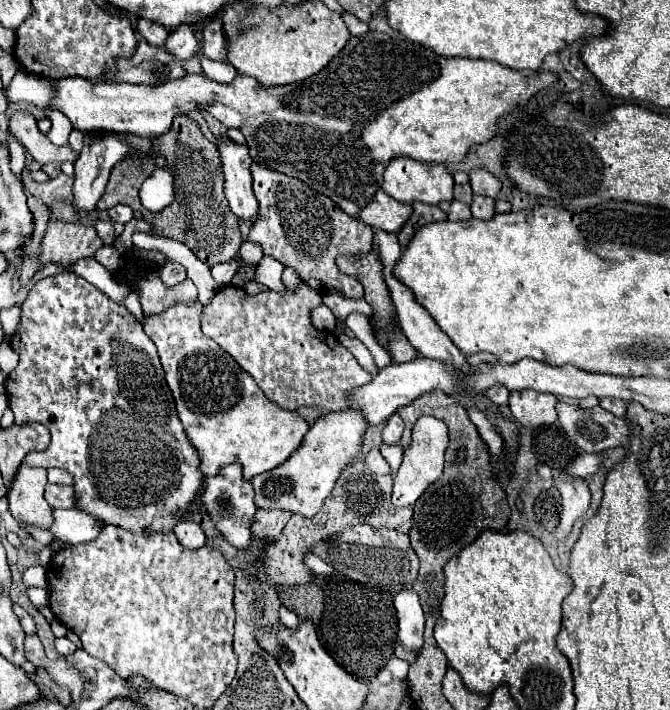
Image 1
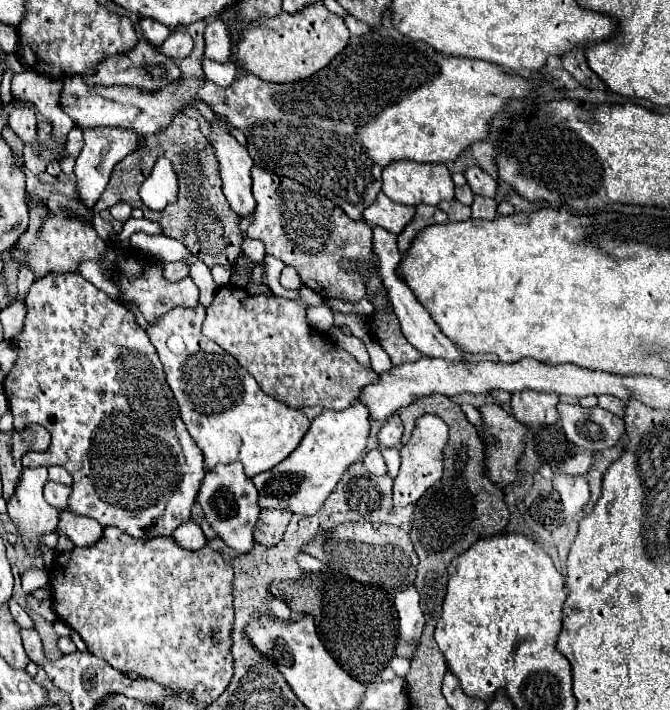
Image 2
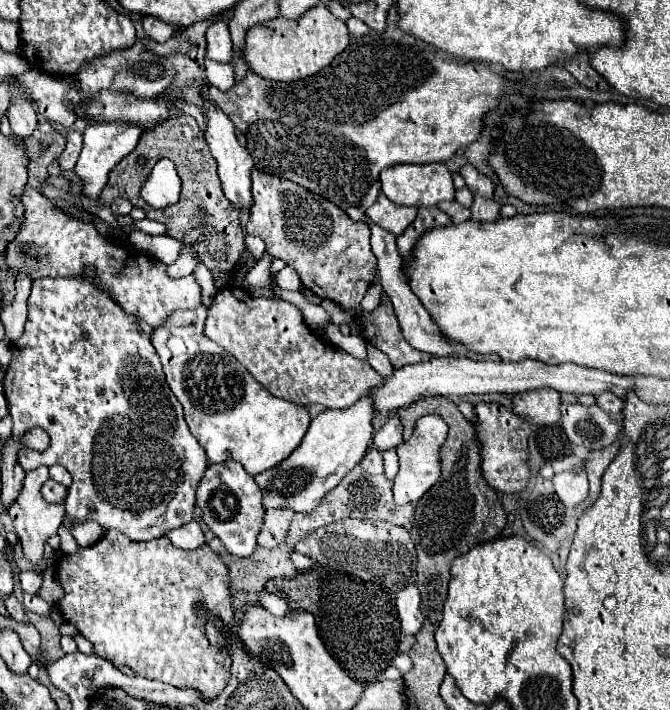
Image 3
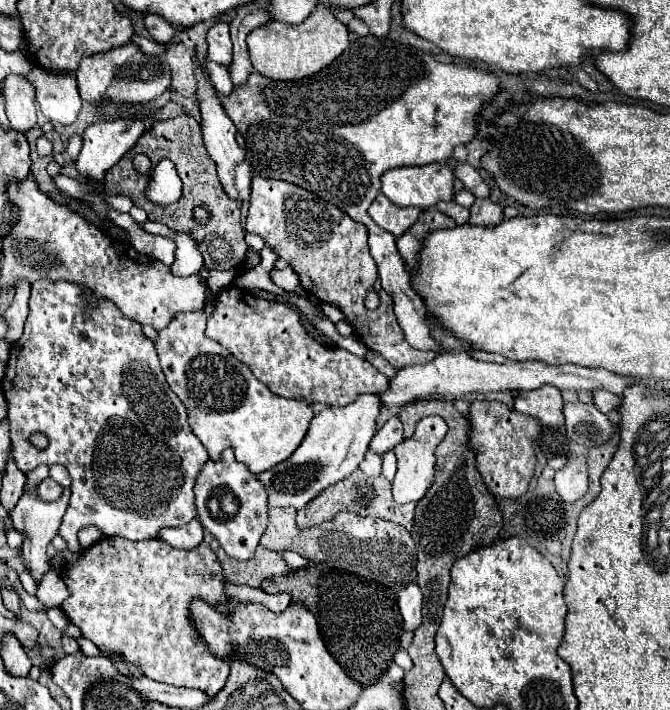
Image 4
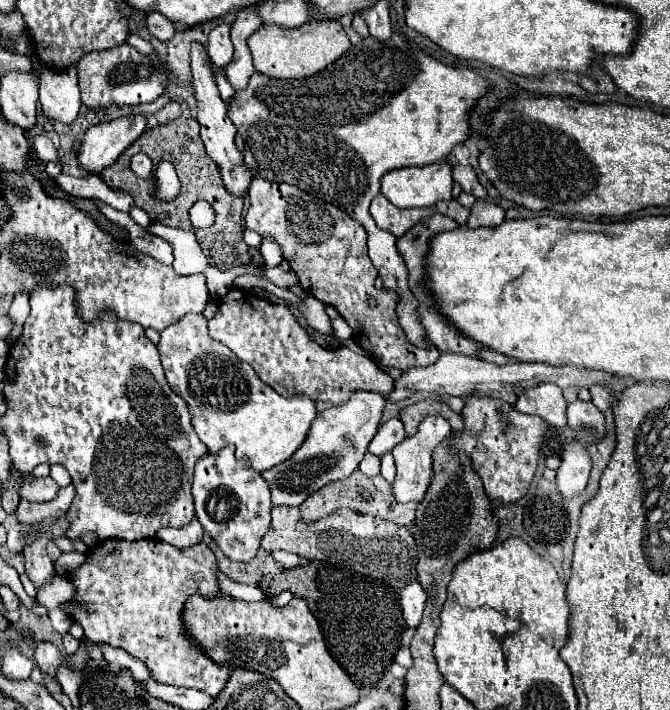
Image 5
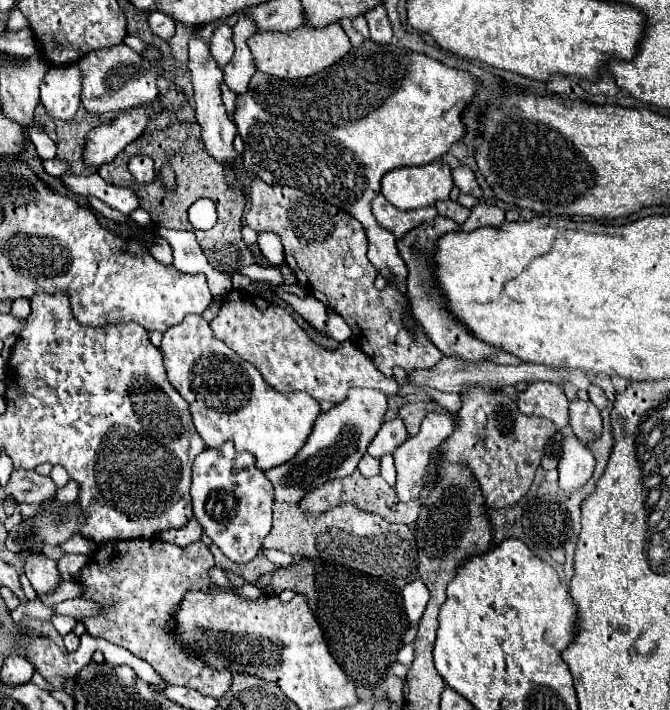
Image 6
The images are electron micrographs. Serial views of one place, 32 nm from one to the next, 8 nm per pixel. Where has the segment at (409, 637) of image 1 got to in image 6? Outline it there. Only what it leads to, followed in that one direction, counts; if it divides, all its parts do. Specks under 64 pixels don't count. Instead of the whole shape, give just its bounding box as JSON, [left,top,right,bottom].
[402,580,430,624]

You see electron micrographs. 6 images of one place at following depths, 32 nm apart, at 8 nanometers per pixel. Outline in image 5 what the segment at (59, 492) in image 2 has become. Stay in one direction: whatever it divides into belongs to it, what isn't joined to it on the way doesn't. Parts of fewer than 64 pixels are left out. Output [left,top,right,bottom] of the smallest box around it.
[20,474,60,500]

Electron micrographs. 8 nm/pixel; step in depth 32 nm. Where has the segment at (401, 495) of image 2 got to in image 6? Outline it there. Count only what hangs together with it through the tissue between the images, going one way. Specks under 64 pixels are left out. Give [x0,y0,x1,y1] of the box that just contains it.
[392,412,454,502]

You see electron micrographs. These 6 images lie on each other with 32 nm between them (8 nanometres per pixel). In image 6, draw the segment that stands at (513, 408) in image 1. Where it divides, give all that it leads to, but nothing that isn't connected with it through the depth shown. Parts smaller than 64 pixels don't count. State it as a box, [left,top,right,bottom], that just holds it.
[516,384,568,428]

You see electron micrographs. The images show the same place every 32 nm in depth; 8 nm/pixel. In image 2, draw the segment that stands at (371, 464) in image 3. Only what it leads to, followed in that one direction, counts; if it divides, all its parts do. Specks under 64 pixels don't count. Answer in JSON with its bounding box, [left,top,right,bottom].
[364,448,388,476]

